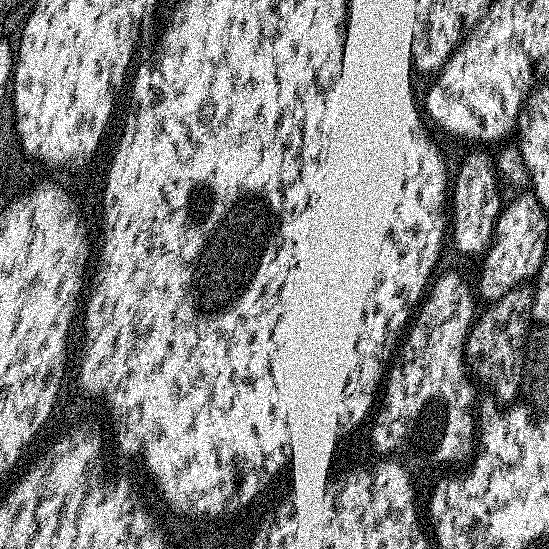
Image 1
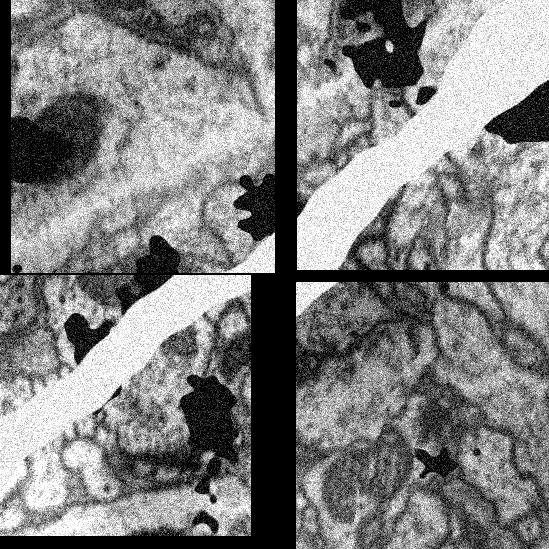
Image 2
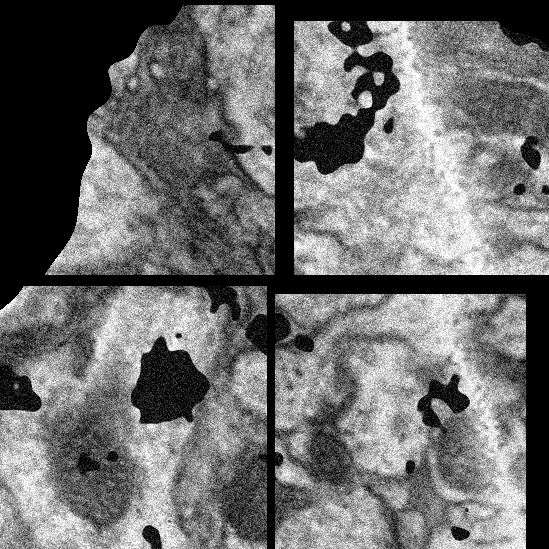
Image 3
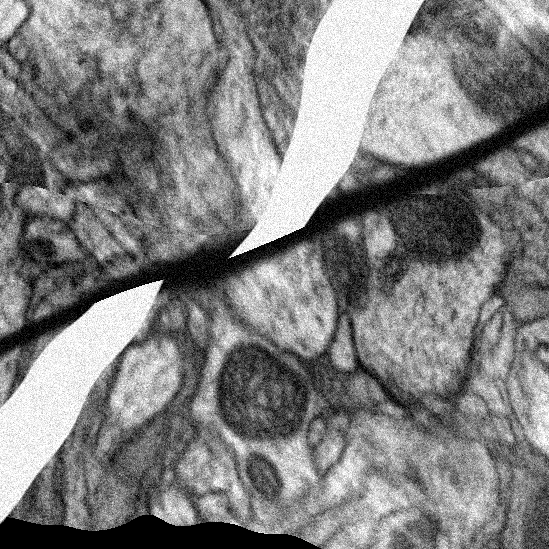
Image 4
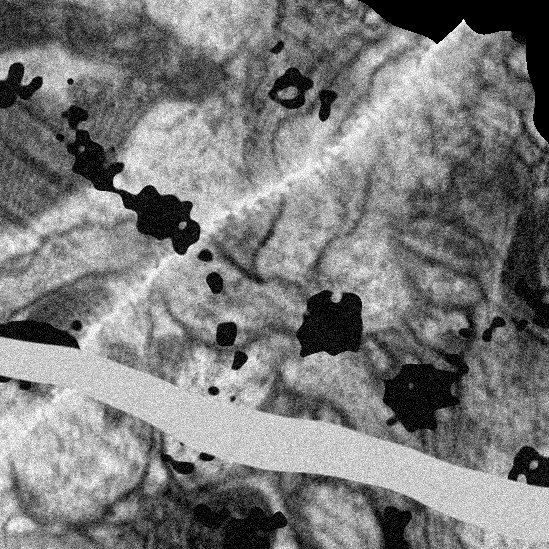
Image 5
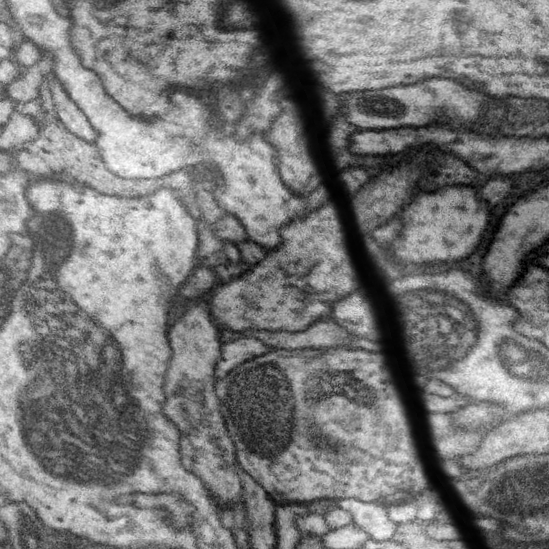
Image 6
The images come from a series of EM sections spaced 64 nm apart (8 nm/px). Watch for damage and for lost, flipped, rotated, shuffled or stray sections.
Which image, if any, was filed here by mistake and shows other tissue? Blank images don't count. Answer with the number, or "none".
1

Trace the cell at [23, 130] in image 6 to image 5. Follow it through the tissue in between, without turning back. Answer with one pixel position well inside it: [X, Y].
[290, 1]

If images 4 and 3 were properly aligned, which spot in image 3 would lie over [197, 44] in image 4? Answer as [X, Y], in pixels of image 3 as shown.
[270, 169]

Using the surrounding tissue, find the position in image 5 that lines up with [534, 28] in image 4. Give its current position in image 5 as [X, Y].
[38, 97]

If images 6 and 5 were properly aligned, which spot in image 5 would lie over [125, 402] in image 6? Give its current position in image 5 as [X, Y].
[53, 195]

